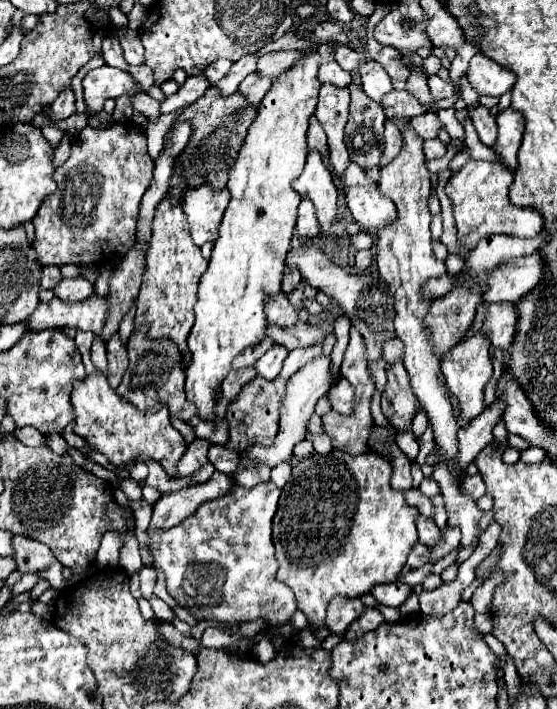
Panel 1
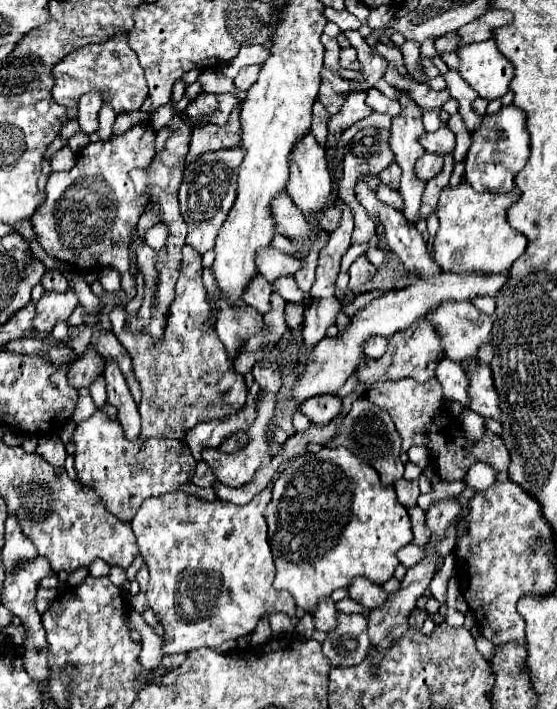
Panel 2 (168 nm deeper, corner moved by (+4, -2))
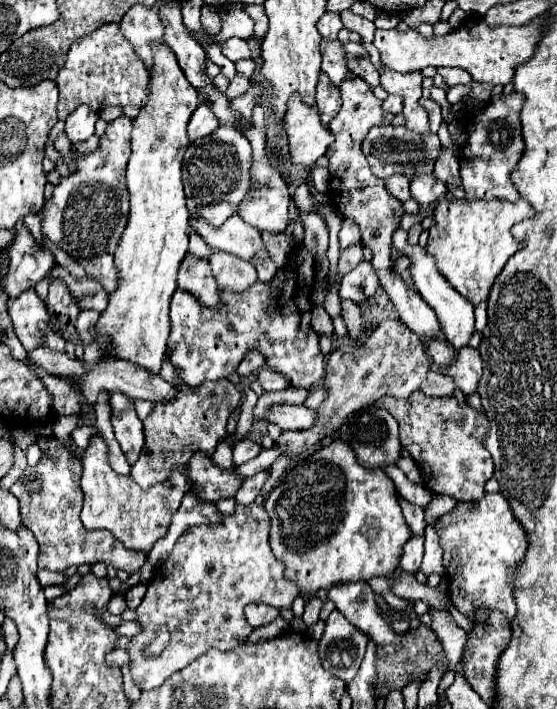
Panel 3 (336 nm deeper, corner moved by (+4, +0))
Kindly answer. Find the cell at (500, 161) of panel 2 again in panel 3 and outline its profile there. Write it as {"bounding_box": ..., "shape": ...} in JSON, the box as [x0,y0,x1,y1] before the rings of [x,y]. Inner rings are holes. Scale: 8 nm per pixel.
{"bounding_box":[461,92,525,202],"shape":[[[519,92],[503,94],[491,100],[475,116],[475,126],[469,134],[469,144],[465,144],[461,150],[461,180],[467,200],[501,198],[513,202],[519,198],[519,192],[511,182],[511,172],[515,170],[523,154],[523,136],[519,122],[519,112],[523,102],[525,98]]]}

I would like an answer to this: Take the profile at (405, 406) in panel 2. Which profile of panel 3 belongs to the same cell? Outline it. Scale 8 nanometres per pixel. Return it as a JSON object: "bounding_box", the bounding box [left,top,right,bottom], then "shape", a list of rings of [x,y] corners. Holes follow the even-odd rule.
{"bounding_box":[377,392,495,502],"shape":[[[413,392],[409,398],[383,396],[377,406],[385,408],[399,422],[401,446],[417,462],[423,486],[429,492],[449,494],[459,502],[485,496],[485,484],[493,478],[495,464],[483,444],[489,432],[489,420],[483,412],[469,404],[459,404],[453,396],[437,398],[423,392]]]}

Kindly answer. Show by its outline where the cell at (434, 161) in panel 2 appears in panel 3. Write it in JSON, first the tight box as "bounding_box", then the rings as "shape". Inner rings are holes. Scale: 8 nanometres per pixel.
{"bounding_box":[411,174,447,204],"shape":[[[415,174],[411,178],[411,196],[419,204],[437,202],[441,196],[445,196],[445,192],[447,192],[447,186],[433,174]]]}

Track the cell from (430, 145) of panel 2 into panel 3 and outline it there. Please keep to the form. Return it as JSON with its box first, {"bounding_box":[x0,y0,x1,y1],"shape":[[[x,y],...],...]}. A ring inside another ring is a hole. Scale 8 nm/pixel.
{"bounding_box":[433,146,461,184],"shape":[[[445,146],[439,148],[439,156],[435,160],[433,174],[439,180],[443,180],[445,184],[461,184],[461,178],[459,178],[459,158],[457,158],[455,150],[449,150]]]}

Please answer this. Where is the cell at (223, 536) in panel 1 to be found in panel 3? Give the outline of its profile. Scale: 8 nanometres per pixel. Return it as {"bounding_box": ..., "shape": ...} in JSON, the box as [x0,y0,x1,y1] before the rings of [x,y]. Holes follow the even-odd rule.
{"bounding_box":[127,504,299,690],"shape":[[[237,504],[233,514],[221,514],[221,518],[221,524],[191,526],[181,534],[137,608],[137,620],[145,630],[131,640],[127,652],[131,654],[133,682],[141,690],[161,686],[173,672],[183,670],[211,648],[237,648],[251,634],[243,614],[247,604],[263,602],[283,610],[291,608],[299,596],[297,586],[285,580],[283,568],[269,548],[269,516],[263,504]],[[163,626],[171,634],[167,648],[157,656],[147,656],[145,648]]]}

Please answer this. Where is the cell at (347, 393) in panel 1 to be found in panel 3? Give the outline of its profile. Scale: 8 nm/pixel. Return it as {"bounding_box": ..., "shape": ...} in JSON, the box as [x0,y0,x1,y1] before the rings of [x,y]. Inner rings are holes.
{"bounding_box":[265,404,317,430],"shape":[[[281,404],[281,408],[273,408],[265,420],[283,430],[307,430],[317,422],[317,410],[307,408],[305,404]]]}

